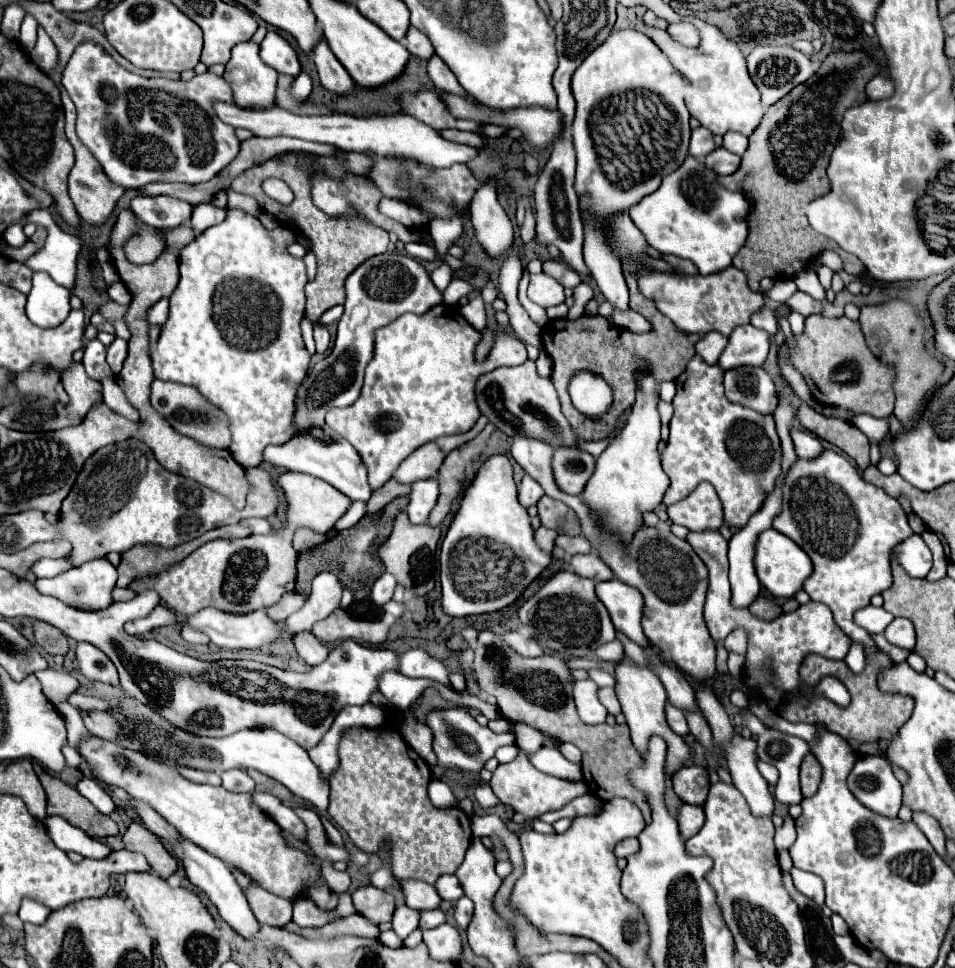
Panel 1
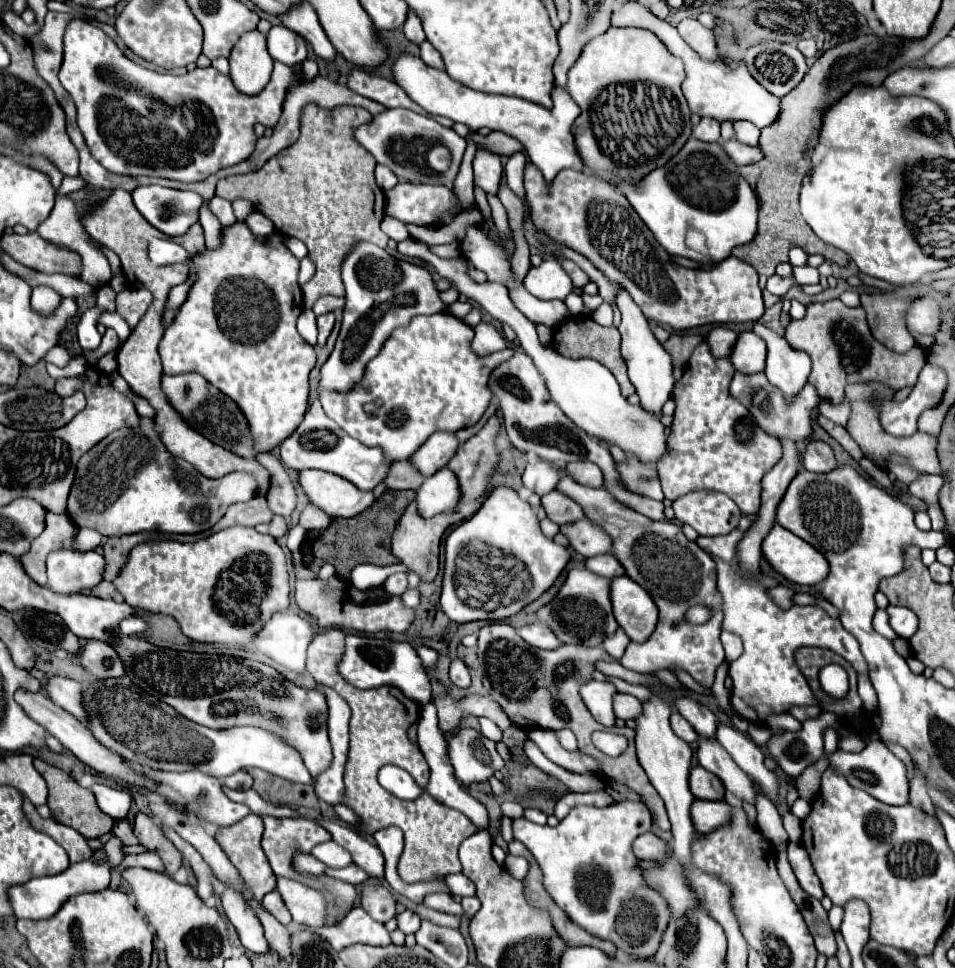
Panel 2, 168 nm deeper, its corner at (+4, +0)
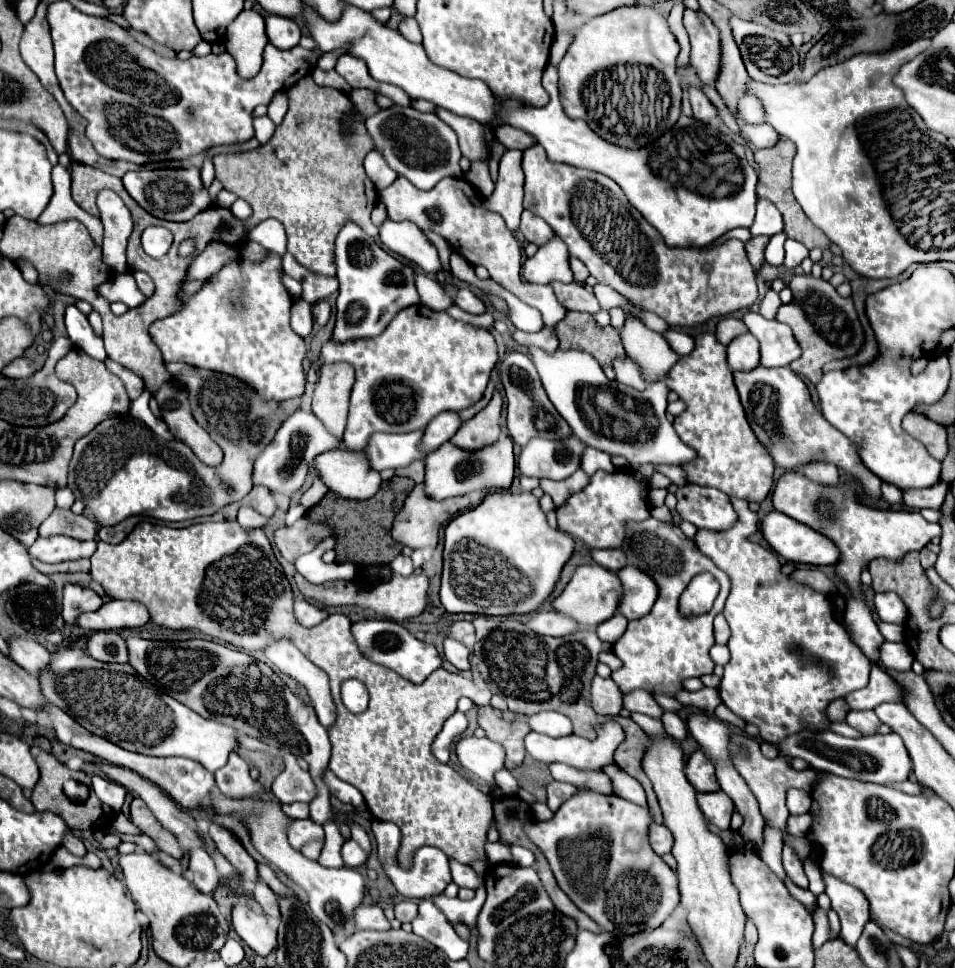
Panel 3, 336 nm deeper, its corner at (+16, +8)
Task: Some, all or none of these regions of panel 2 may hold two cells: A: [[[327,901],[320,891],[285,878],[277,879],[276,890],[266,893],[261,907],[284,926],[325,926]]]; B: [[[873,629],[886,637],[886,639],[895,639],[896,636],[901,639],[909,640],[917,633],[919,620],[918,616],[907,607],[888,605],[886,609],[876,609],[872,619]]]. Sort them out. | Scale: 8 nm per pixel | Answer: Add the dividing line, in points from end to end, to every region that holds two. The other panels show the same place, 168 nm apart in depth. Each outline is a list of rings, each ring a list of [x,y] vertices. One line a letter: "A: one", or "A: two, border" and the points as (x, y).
A: two, border (276, 889), (285, 906), (293, 922)
B: two, border (885, 609), (888, 615), (889, 626), (897, 635)

